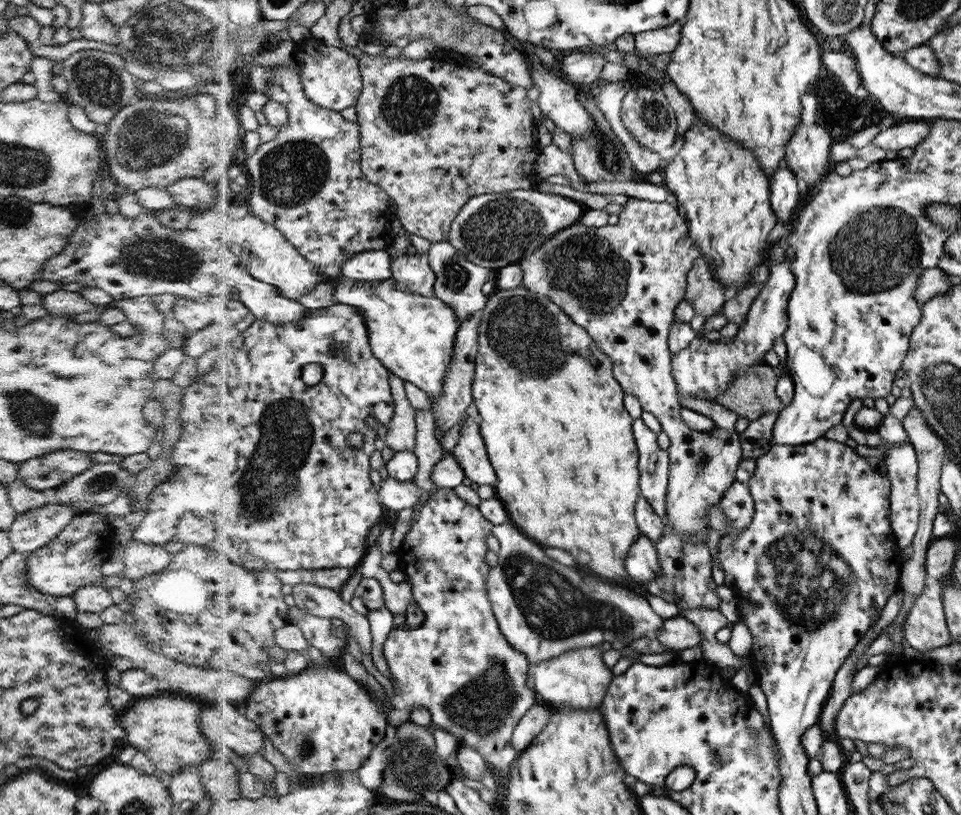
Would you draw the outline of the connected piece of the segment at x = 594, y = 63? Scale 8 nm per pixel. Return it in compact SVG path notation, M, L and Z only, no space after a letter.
M572 52L561 60L559 68L568 77L570 83L595 86L599 82L600 74L607 63L603 55L598 52Z

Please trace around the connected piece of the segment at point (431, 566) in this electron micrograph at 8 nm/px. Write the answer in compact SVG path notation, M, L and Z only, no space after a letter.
M440 488L420 510L420 517L414 521L410 534L396 553L400 556L401 569L408 574L407 582L414 585L414 601L424 609L426 620L417 628L406 628L407 624L397 628L385 644L385 658L395 679L389 721L401 727L412 720L415 708L428 709L434 728L440 725L442 729L448 729L461 740L462 745L474 747L487 763L493 764L502 776L506 776L520 754L512 743L513 732L540 700L535 689L526 684L528 658L522 651L514 650L506 640L487 592L486 578L490 566L485 559L488 552L486 539L493 530L493 524L478 507L466 504L454 488Z

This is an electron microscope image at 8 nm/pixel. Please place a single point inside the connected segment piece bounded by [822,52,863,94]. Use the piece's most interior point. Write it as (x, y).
(843, 67)

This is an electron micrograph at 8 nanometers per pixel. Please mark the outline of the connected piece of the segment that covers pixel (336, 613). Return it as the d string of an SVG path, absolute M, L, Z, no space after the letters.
M296 584L293 596L297 606L307 613L324 618L342 619L352 630L351 635L360 644L364 653L374 651L374 635L367 614L362 614L351 602L342 597L342 590L324 588L314 584Z

